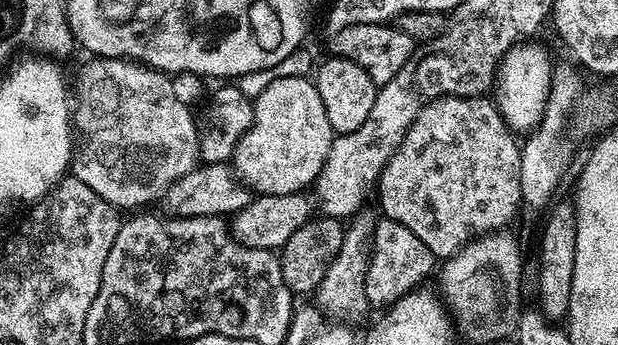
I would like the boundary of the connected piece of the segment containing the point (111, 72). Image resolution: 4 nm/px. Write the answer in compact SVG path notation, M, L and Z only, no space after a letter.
M97 57L89 60L91 63L82 71L82 85L78 91L76 89L76 150L72 156L72 171L92 193L104 197L113 207L125 209L125 207L134 207L130 209L142 209L145 203L154 203L161 195L165 196L170 188L178 179L184 177L189 171L195 170L199 166L200 156L198 153L198 124L196 115L186 108L184 100L178 96L178 91L173 87L171 76L162 71L155 71L153 67L145 66L141 63L135 63L129 59L99 59Z

